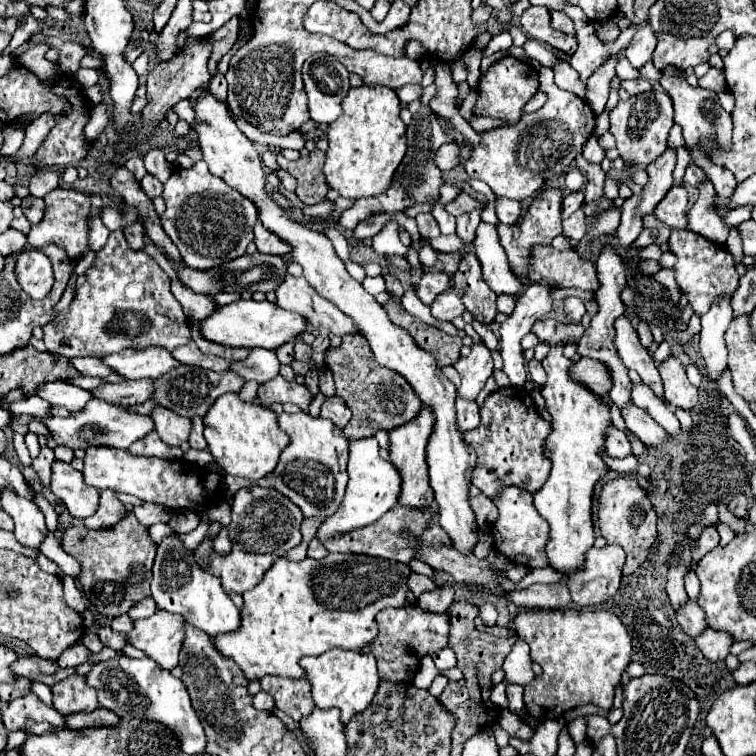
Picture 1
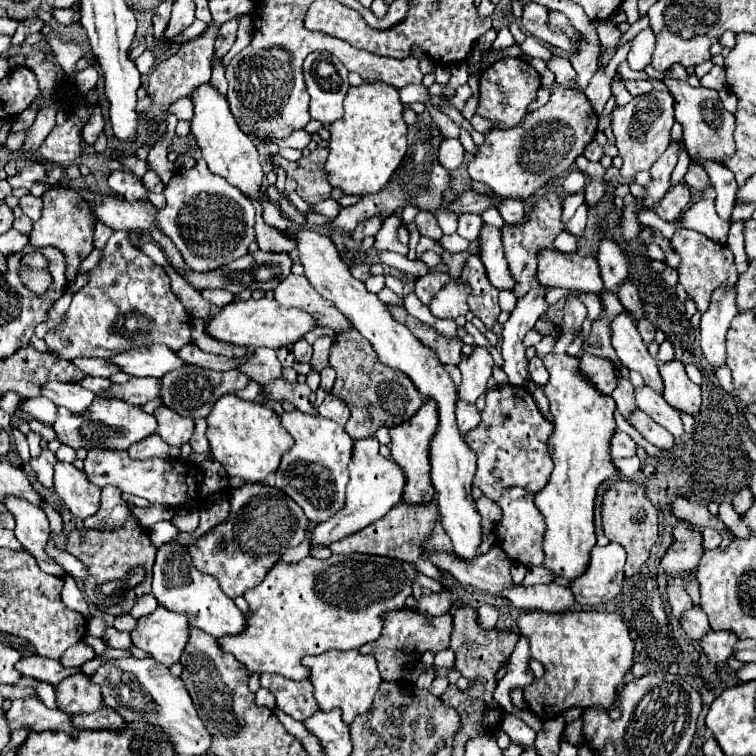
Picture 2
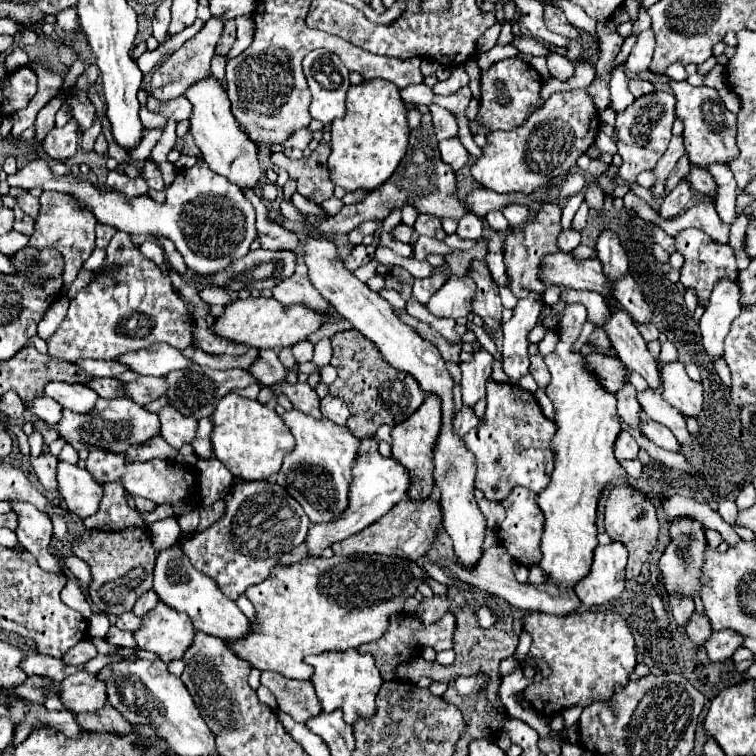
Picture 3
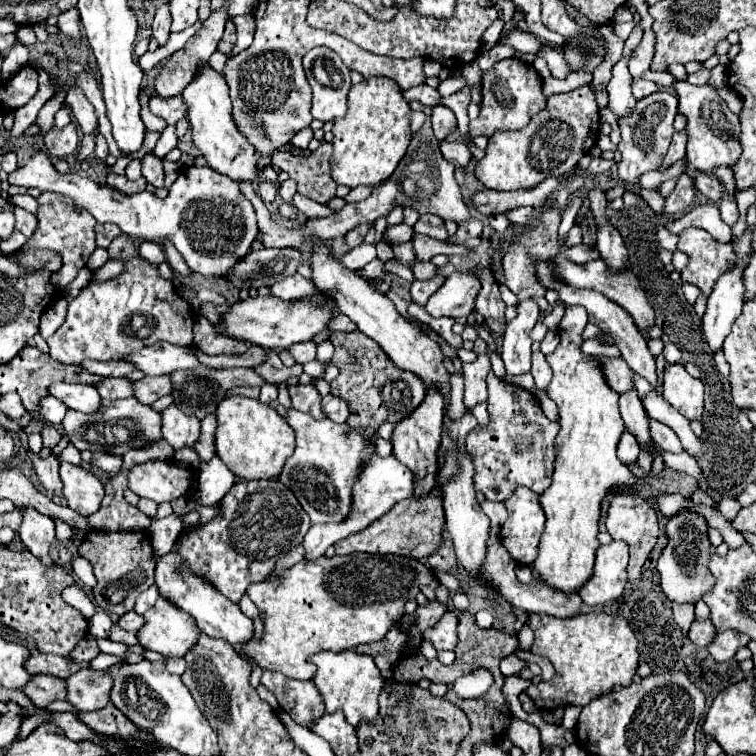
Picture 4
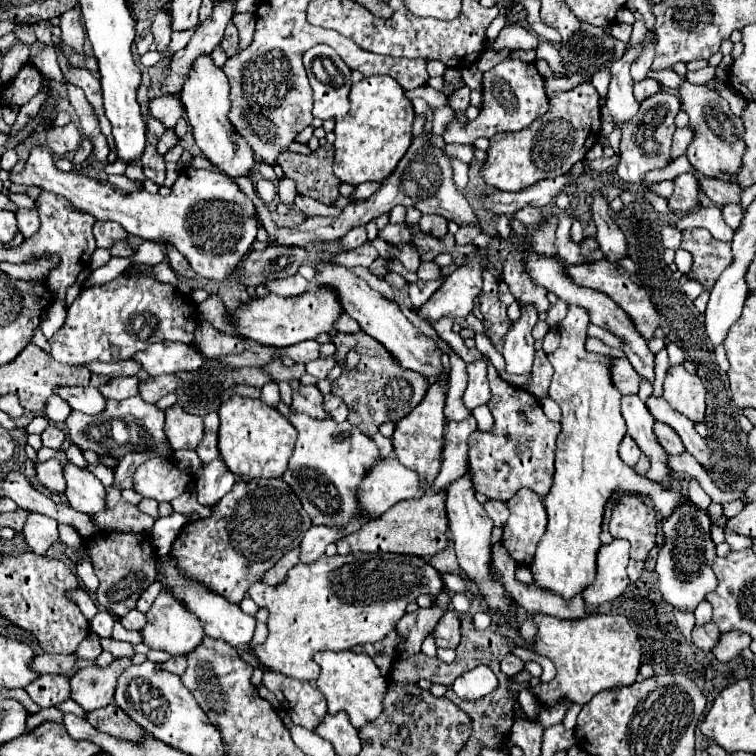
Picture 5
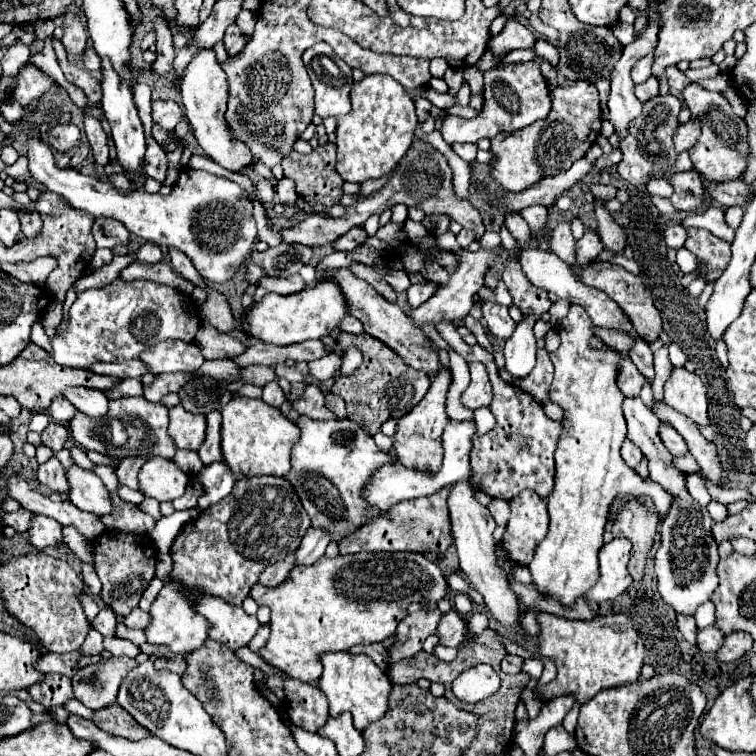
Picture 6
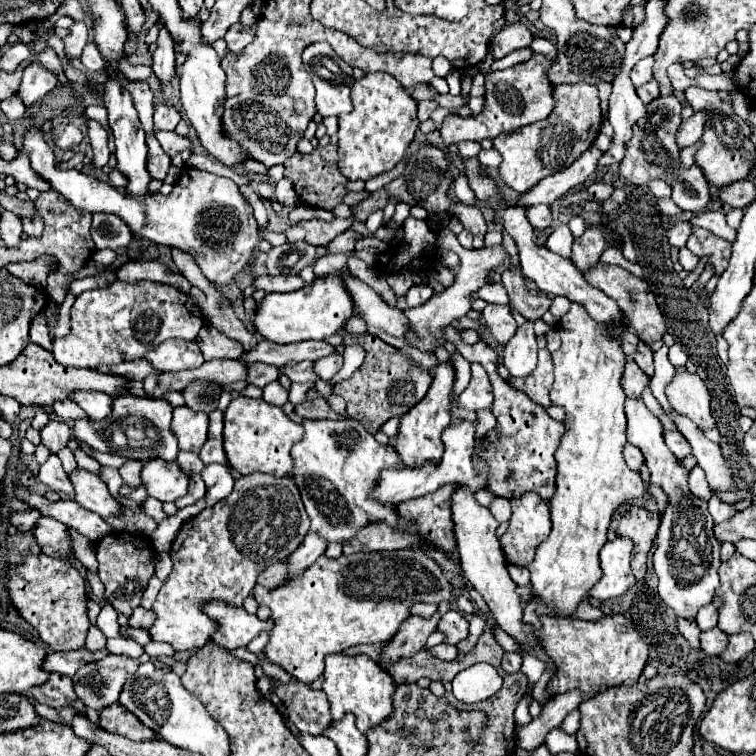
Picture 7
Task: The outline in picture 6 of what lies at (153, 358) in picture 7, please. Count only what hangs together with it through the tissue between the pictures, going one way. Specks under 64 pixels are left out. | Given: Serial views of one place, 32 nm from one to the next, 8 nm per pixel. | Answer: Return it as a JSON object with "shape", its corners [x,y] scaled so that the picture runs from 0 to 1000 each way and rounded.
{"shape":[[[220,450],[209,452],[209,458],[198,458],[183,471],[198,495],[209,497],[217,492],[257,492],[267,484],[270,471],[262,458],[241,450]]]}

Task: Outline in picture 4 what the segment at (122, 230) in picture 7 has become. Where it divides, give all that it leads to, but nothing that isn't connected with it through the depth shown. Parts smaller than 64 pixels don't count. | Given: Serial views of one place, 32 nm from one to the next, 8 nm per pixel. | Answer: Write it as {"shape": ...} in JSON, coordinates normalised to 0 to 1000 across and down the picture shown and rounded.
{"shape":[[[127,296],[127,323],[132,328],[143,328],[146,320],[159,310],[156,299],[148,296]]]}

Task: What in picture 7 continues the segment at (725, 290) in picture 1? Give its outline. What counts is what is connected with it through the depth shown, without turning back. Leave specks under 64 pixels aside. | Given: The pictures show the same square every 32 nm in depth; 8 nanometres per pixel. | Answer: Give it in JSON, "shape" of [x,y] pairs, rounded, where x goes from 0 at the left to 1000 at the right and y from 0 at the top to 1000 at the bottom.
{"shape":[[[918,302],[907,328],[915,331],[921,339],[937,339],[937,349],[944,354],[944,362],[955,362],[966,344],[966,320],[944,312],[931,302]]]}

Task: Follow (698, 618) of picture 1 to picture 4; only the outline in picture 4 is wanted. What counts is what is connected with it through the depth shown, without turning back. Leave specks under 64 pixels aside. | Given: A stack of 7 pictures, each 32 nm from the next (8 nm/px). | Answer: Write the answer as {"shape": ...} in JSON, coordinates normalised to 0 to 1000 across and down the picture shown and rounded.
{"shape":[[[918,820],[915,825],[913,825],[913,833],[910,833],[910,844],[921,852],[921,854],[929,854],[929,857],[934,857],[939,849],[942,849],[942,844],[944,844],[944,828],[942,828],[942,823],[939,820]]]}

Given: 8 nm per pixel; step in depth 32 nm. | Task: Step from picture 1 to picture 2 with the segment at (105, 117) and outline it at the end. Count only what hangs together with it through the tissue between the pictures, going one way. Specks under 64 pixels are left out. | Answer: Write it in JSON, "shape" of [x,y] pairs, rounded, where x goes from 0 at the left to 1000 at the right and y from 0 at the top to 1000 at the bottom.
{"shape":[[[124,140],[119,159],[116,159],[116,164],[111,167],[111,172],[108,172],[111,193],[122,193],[122,190],[127,188],[127,183],[132,180],[132,175],[138,172],[138,167],[140,167],[138,146],[135,146],[135,140]]]}

